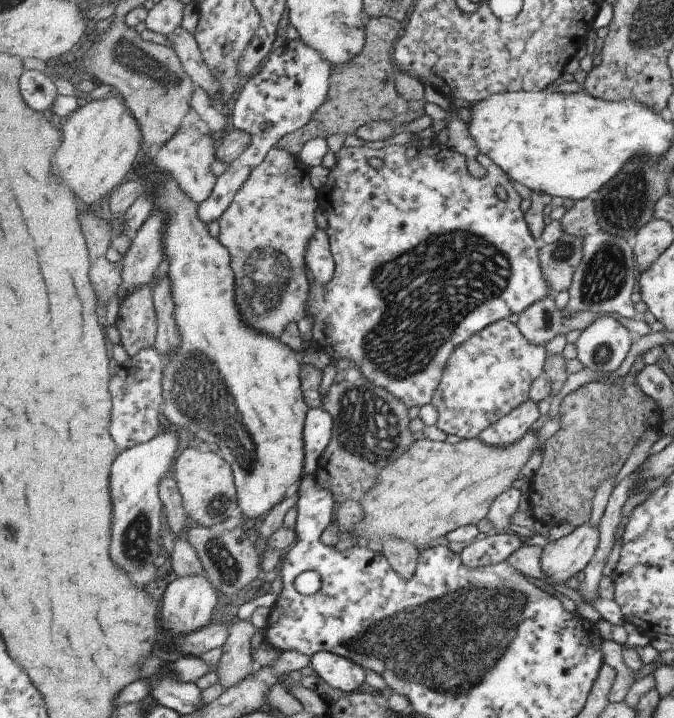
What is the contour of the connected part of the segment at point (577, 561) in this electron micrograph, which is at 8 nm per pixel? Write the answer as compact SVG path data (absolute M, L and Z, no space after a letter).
M601 522L596 526L585 523L574 532L550 542L541 556L546 583L566 584L580 572L588 572L601 545Z

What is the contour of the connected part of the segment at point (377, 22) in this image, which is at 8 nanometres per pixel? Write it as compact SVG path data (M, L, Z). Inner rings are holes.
M373 17L367 23L367 45L361 52L360 56L353 58L349 63L336 65L331 78L331 89L328 100L320 106L314 113L312 120L303 129L305 132L302 140L282 140L282 144L278 144L281 148L290 151L293 155L301 156L305 150L305 146L313 139L318 137L330 138L332 134L357 134L359 129L364 125L368 125L370 120L385 120L386 116L390 116L394 112L396 118L402 118L404 123L409 119L418 119L426 116L426 99L423 101L410 101L398 90L396 81L399 75L395 60L395 50L398 39L401 38L406 24L400 24L399 20L394 17Z

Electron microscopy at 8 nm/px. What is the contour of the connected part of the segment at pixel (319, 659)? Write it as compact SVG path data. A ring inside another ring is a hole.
M320 651L313 656L313 668L332 687L340 688L347 693L362 688L366 684L366 672L354 659L342 656L334 651Z

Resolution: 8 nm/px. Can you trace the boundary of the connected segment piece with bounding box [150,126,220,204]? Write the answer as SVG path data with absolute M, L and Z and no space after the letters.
M191 126L182 129L173 136L164 148L152 155L150 164L160 169L170 170L183 186L183 189L200 204L208 200L214 189L217 188L219 176L215 173L214 165L219 158L220 141L210 133L201 131L198 127Z

